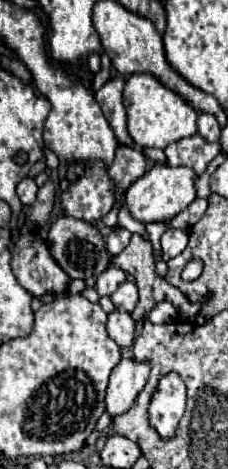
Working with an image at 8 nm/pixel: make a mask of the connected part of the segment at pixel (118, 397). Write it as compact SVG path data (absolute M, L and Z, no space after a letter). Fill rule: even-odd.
M121 360L115 370L111 372L107 396L105 396L105 408L111 418L125 414L137 394L143 390L149 378L149 362L135 362L135 360Z

